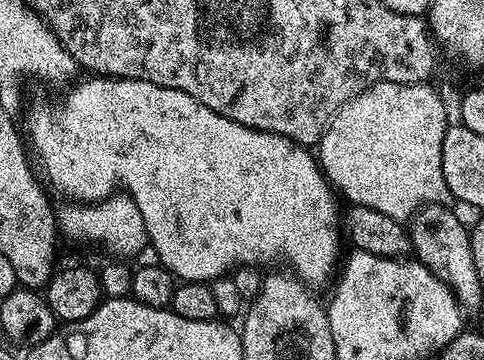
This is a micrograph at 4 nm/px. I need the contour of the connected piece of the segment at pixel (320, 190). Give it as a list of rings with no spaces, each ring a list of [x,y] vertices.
[[[89,76],[89,81],[77,80],[71,86],[72,90],[61,99],[60,105],[42,105],[31,113],[28,119],[28,133],[26,129],[26,141],[30,146],[31,156],[35,164],[40,164],[39,172],[44,172],[43,180],[50,186],[53,194],[61,193],[64,199],[72,203],[95,203],[111,197],[114,192],[112,184],[121,181],[128,196],[134,199],[138,211],[142,211],[142,223],[146,223],[148,239],[159,257],[159,264],[172,272],[172,276],[185,281],[203,281],[212,283],[217,278],[223,278],[231,274],[237,266],[252,265],[265,267],[271,261],[281,257],[287,268],[295,273],[301,281],[311,283],[313,286],[324,285],[328,276],[337,268],[341,260],[340,237],[342,241],[342,208],[336,202],[337,190],[331,181],[324,176],[320,163],[314,156],[313,150],[307,145],[300,145],[277,133],[263,133],[257,129],[246,127],[242,123],[234,123],[234,119],[226,119],[226,115],[218,115],[210,111],[198,99],[186,95],[182,91],[174,91],[170,87],[158,87],[154,83],[145,81],[131,81],[130,79]]]

